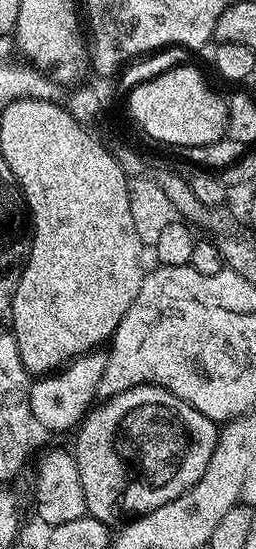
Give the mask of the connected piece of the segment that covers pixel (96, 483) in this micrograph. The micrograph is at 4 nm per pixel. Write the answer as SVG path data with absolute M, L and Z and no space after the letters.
M143 385L103 398L82 420L76 431L78 440L72 446L74 460L80 469L80 485L84 485L87 515L118 525L131 517L147 515L152 509L160 509L160 505L180 497L180 493L196 485L204 469L208 469L218 432L214 420L204 417L204 413L180 401L180 397L163 387Z

